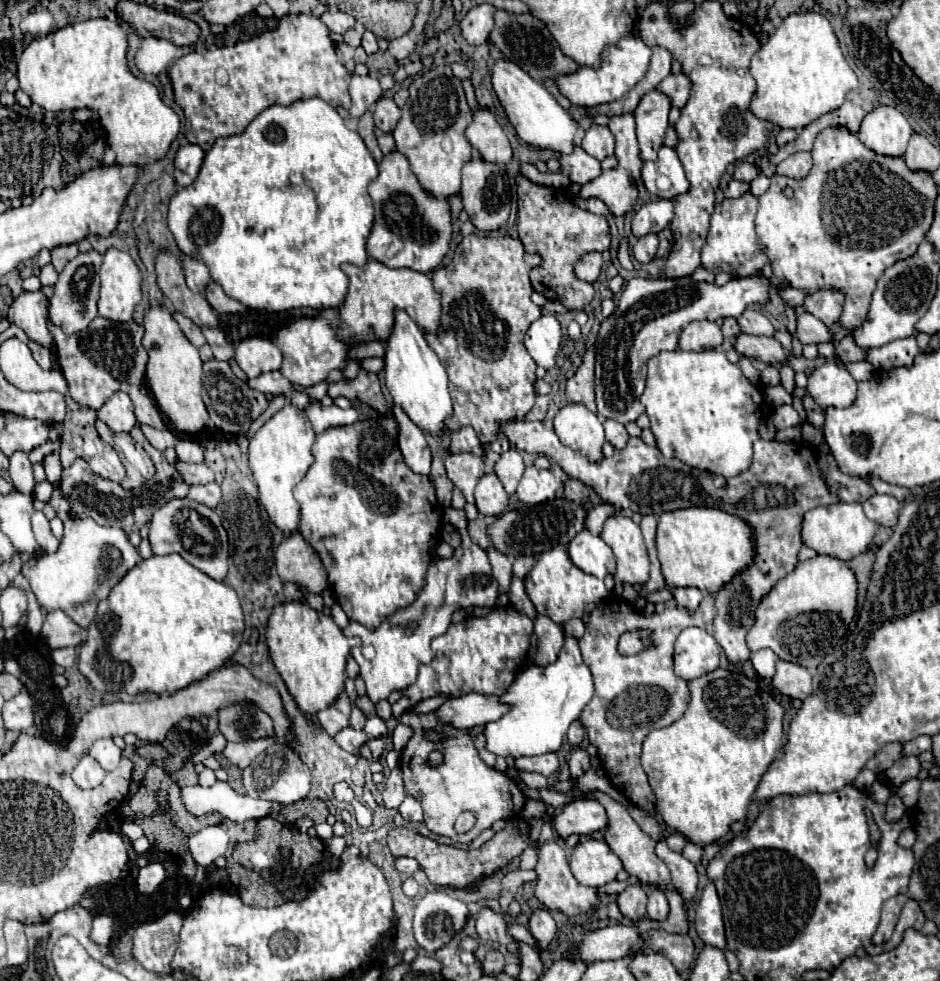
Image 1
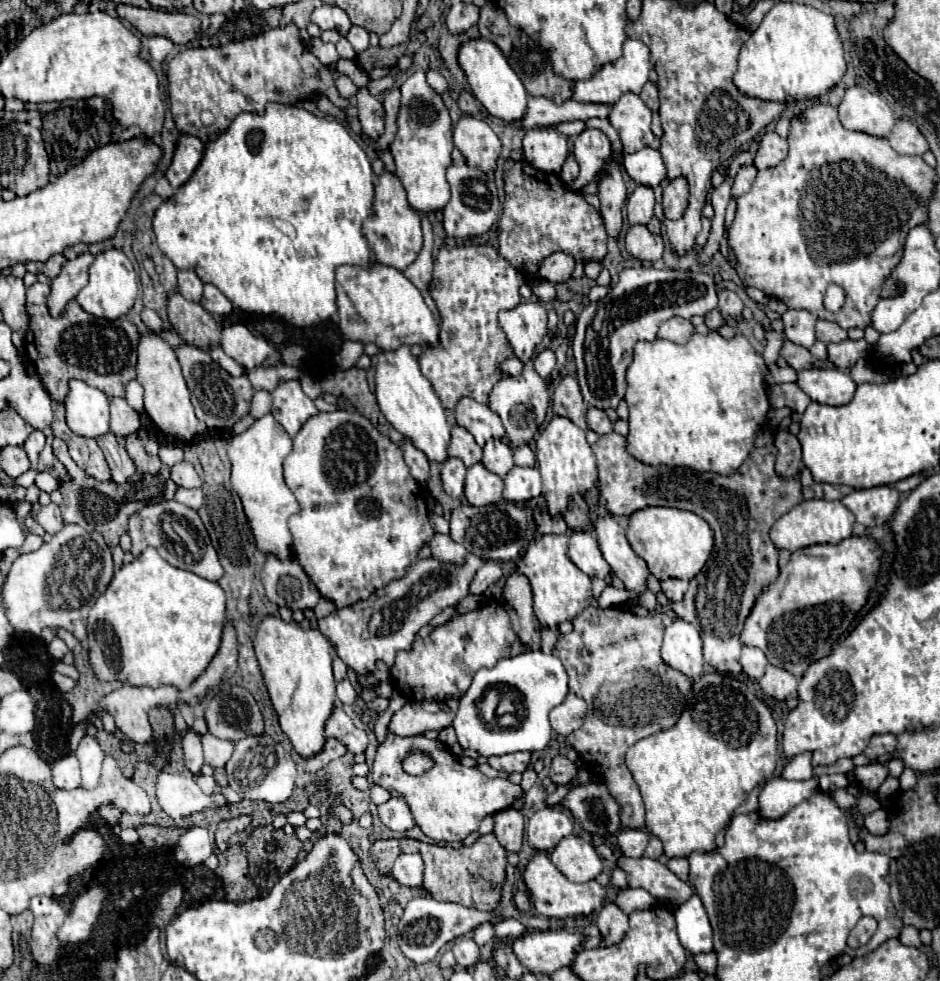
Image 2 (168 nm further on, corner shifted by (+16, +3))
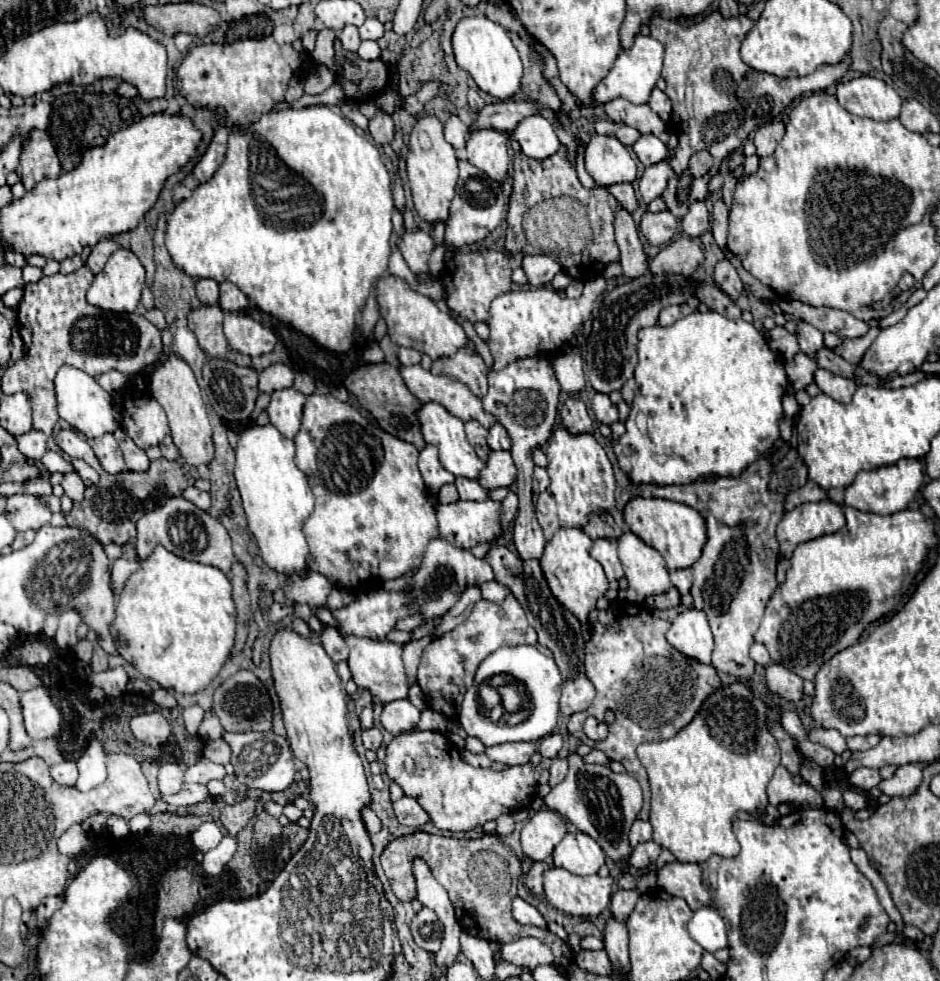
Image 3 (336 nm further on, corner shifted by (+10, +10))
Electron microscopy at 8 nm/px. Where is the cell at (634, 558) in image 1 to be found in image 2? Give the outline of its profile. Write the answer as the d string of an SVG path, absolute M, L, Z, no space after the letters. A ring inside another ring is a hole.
M604 516L594 522L594 534L606 562L610 564L612 572L624 582L626 590L642 594L646 590L646 578L650 572L646 562L630 548L626 530L616 522L614 516Z

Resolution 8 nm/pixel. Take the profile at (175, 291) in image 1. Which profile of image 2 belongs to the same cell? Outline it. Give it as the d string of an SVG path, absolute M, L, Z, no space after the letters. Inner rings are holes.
M182 294L168 298L168 316L178 336L200 350L210 350L220 344L220 328L212 314L196 302L188 302Z

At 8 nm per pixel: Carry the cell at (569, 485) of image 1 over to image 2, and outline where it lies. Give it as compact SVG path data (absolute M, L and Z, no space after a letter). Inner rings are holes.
M574 498L570 508L564 512L564 520L568 524L568 528L572 528L574 532L590 532L592 530L592 522L590 522L590 510L584 502L584 498Z

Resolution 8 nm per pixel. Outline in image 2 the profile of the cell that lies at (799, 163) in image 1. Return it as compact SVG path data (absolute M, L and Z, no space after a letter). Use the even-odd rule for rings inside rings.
M766 132L760 140L758 152L754 156L754 166L758 170L776 166L780 160L784 160L788 154L788 144L784 138L780 138L776 132Z

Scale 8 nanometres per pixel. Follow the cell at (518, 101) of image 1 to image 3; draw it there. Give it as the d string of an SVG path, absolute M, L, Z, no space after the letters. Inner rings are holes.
M482 15L466 17L456 25L456 31L452 35L452 45L454 45L456 63L472 75L472 79L482 91L490 93L500 101L508 101L520 91L522 61L504 27Z

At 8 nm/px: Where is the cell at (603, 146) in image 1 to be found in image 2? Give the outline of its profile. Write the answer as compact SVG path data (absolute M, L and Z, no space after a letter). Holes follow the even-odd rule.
M584 130L574 140L574 154L580 164L580 176L568 184L572 190L582 190L586 184L598 180L604 174L604 168L612 162L610 140L600 130Z

